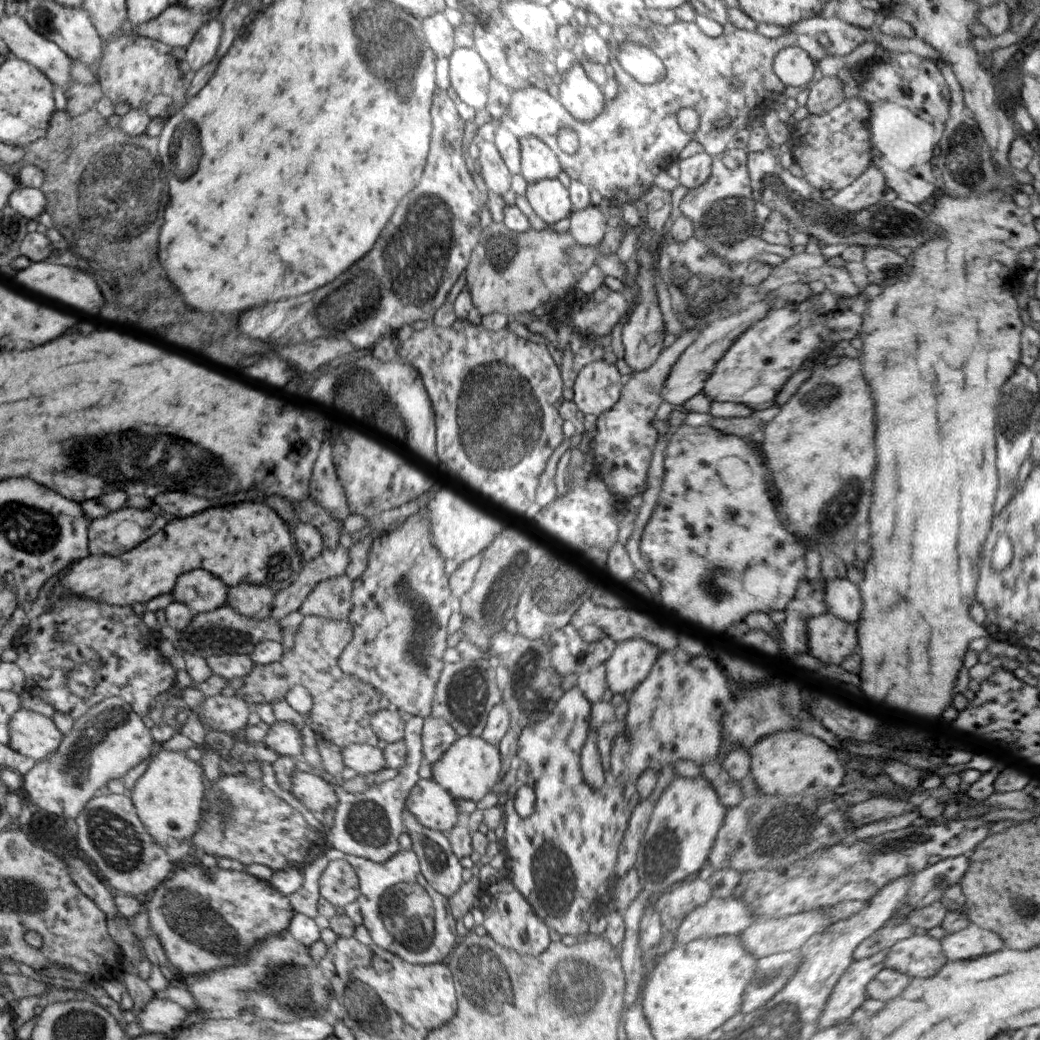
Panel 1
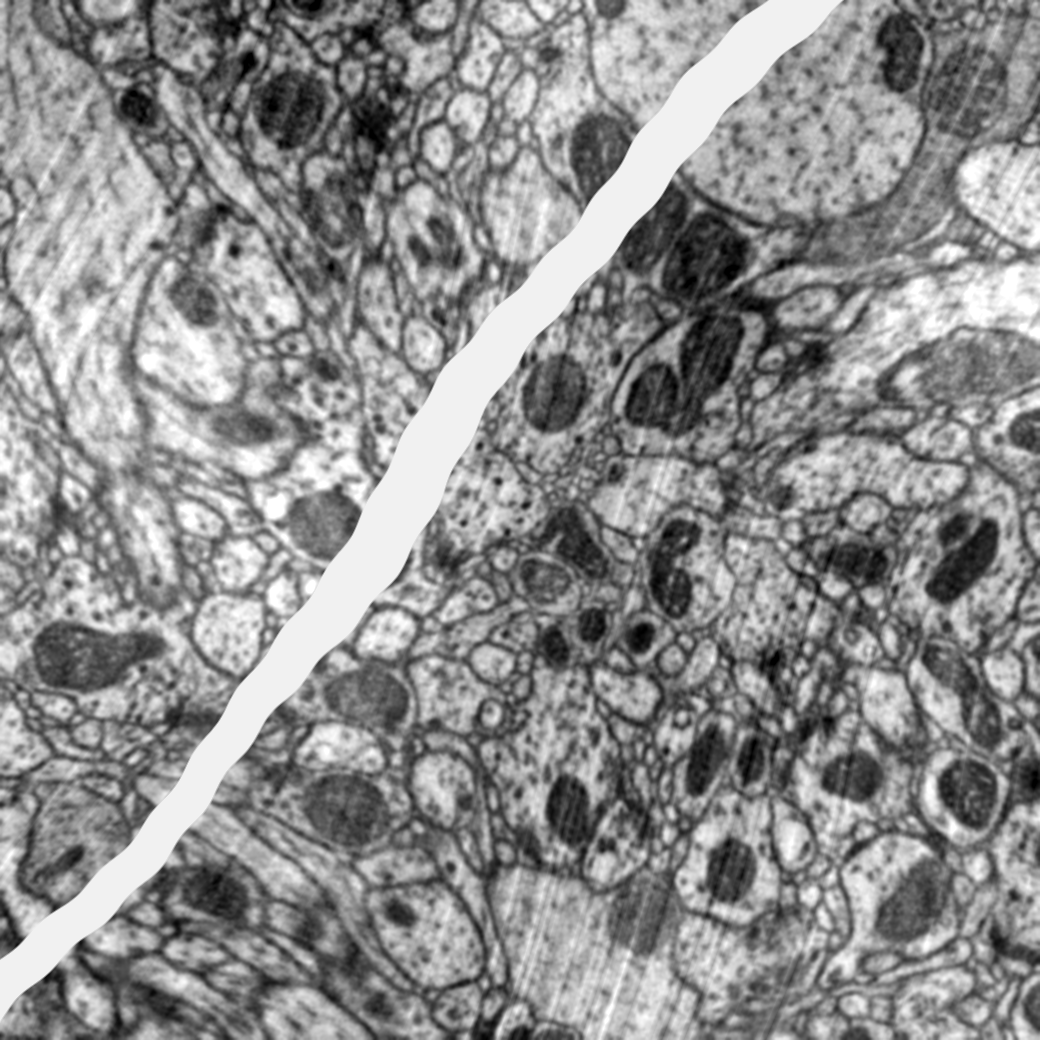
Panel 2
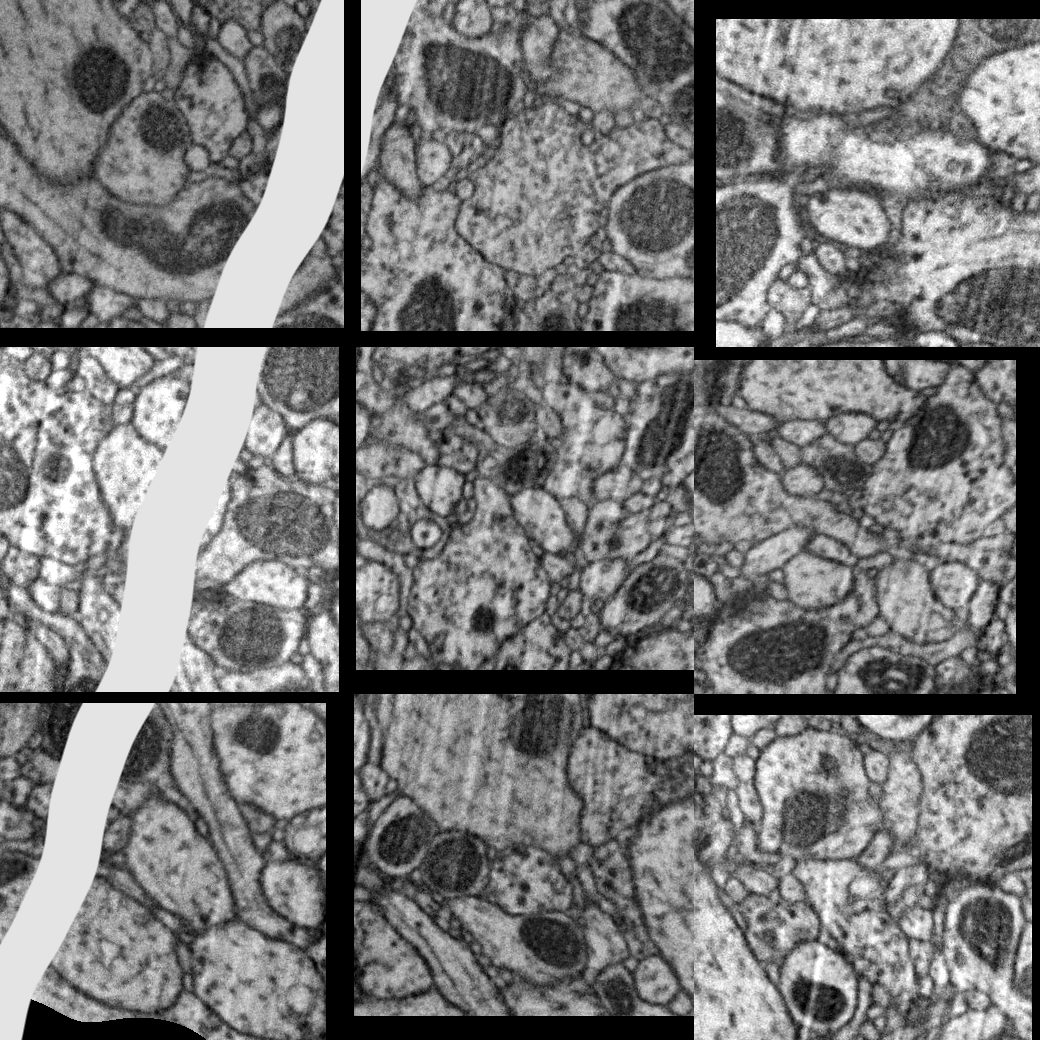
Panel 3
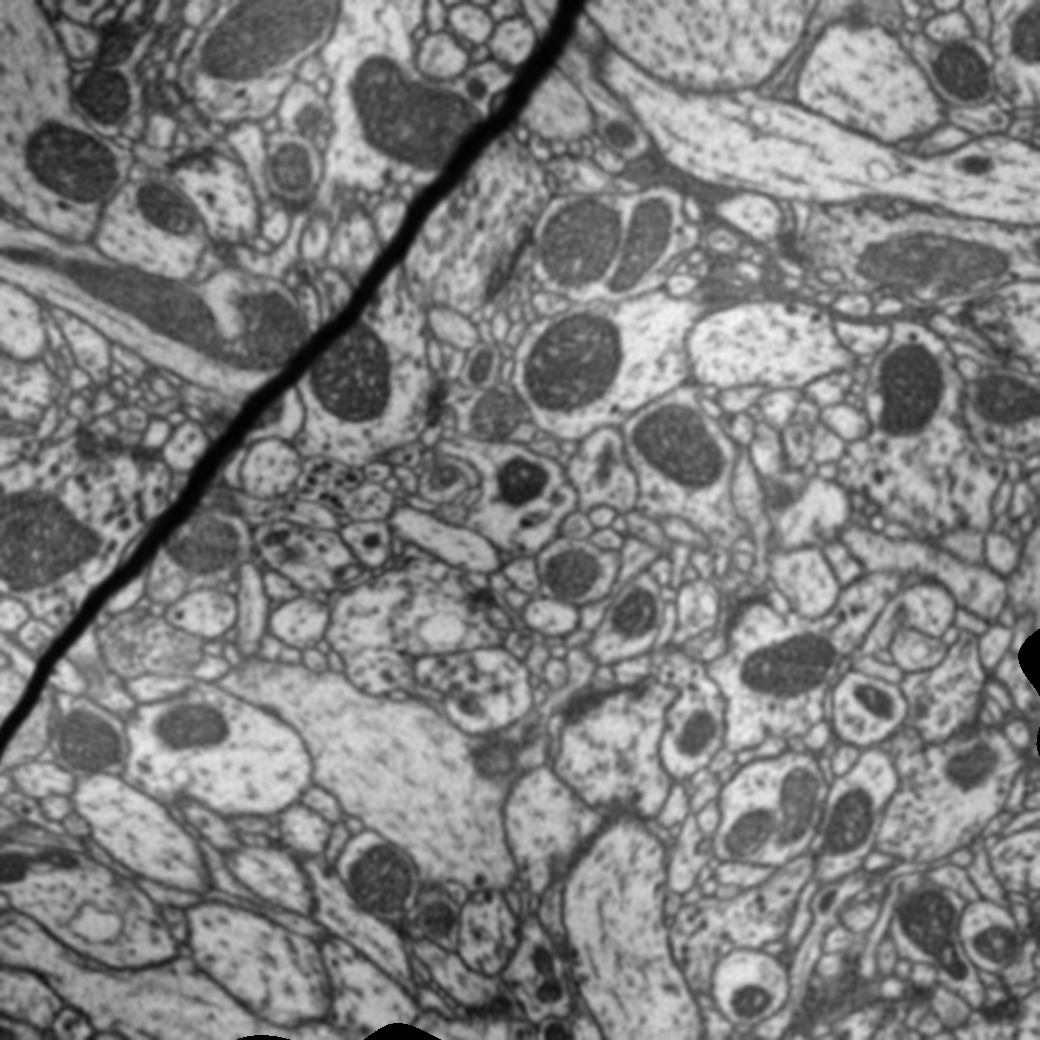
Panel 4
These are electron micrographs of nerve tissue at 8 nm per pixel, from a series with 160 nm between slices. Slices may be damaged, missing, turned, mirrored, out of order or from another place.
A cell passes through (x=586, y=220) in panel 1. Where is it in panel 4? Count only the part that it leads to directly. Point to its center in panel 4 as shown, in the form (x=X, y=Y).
(x=441, y=56)

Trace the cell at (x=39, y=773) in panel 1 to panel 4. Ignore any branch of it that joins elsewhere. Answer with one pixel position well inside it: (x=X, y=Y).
(x=913, y=653)

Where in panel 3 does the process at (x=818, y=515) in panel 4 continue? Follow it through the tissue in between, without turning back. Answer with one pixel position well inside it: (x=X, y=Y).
(x=759, y=559)

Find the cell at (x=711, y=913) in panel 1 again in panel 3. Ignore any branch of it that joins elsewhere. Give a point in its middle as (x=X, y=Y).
(x=291, y=678)

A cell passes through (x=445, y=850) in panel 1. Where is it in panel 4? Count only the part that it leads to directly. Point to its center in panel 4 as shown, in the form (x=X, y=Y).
(x=633, y=620)

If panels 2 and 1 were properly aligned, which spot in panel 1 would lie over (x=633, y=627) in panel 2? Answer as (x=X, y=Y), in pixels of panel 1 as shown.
(x=466, y=692)

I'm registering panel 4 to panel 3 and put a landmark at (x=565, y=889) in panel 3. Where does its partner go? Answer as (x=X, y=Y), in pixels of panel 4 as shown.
(x=520, y=948)

